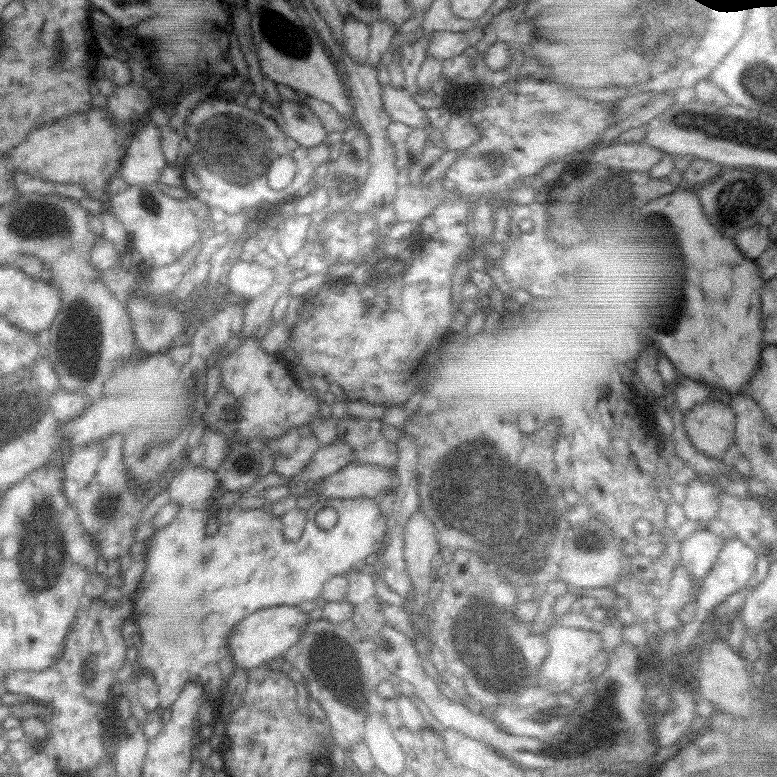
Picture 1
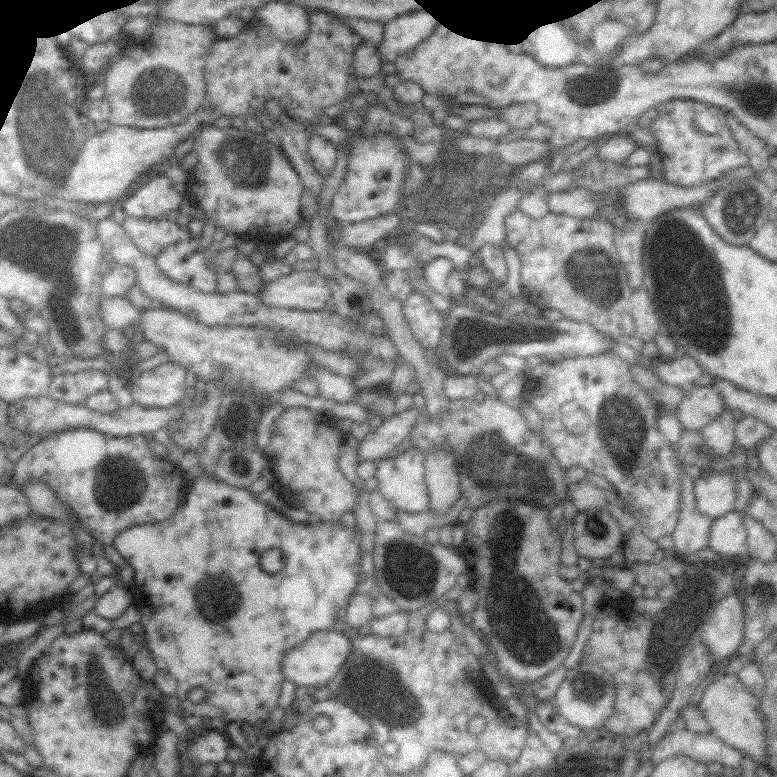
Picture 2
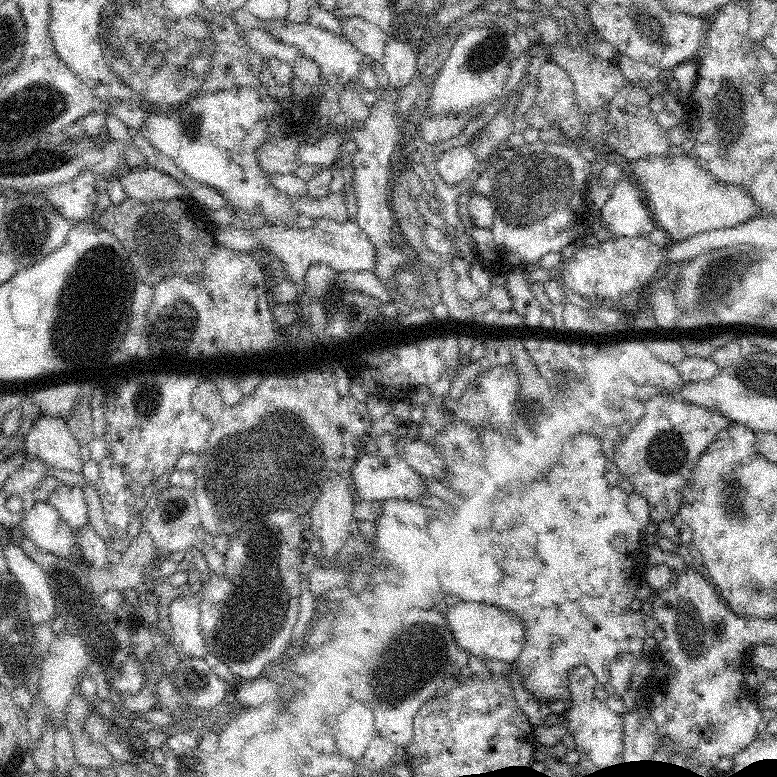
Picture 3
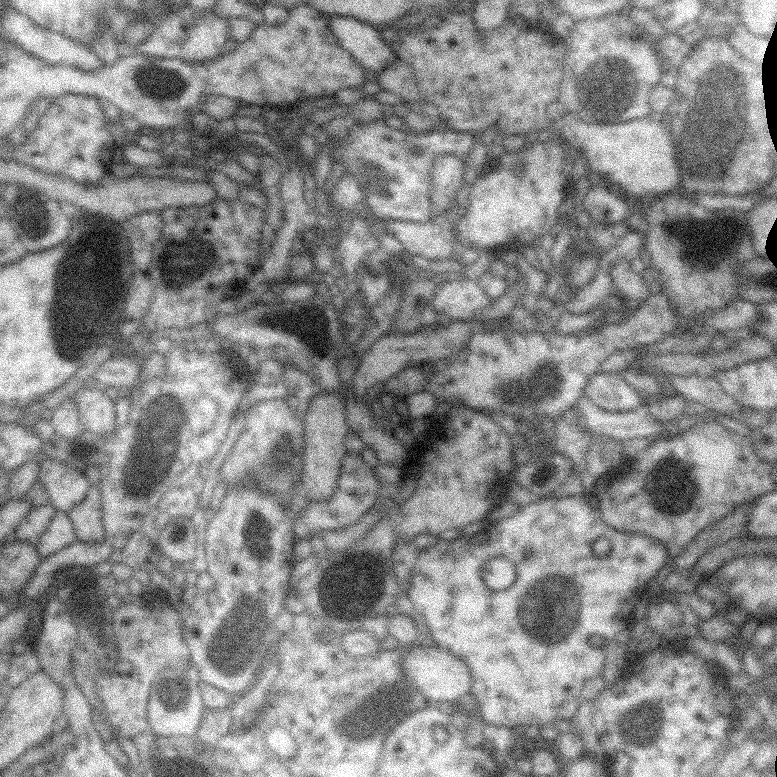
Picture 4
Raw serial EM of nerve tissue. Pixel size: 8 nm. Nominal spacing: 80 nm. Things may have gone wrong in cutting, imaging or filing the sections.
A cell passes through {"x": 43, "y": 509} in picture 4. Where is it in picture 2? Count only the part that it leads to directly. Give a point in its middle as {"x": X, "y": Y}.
{"x": 761, "y": 544}

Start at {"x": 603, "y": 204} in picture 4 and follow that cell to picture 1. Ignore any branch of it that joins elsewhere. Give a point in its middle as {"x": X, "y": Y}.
{"x": 143, "y": 159}

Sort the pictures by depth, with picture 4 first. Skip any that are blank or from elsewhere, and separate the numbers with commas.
4, 2, 3, 1

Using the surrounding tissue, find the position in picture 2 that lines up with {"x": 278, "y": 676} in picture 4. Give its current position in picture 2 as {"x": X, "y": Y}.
{"x": 480, "y": 660}

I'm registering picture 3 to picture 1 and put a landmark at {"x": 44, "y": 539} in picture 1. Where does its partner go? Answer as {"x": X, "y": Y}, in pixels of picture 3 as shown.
{"x": 728, "y": 479}

